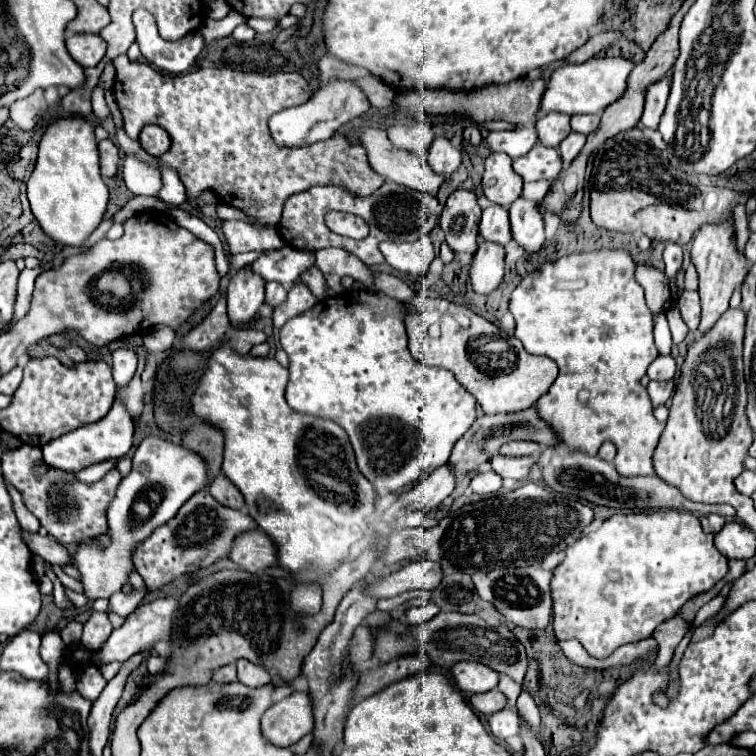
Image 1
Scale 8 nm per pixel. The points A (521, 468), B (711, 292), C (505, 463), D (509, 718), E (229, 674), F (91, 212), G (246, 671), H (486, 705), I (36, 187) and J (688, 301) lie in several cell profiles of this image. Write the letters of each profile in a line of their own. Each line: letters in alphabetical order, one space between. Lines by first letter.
A C
B
D
E
F I
G
H
J

